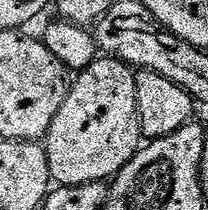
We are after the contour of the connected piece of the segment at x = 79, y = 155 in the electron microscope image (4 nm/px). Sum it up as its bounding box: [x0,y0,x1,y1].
[42,56,142,186]

